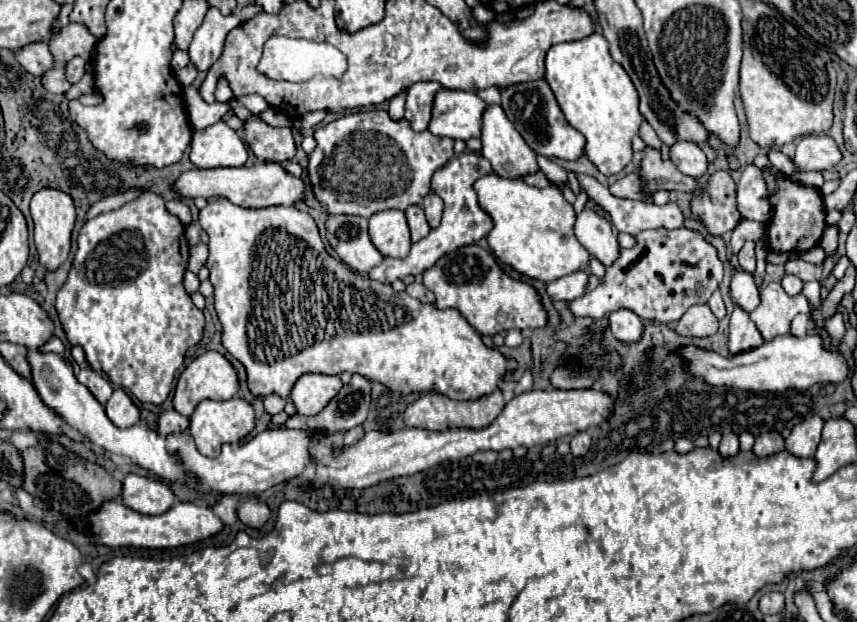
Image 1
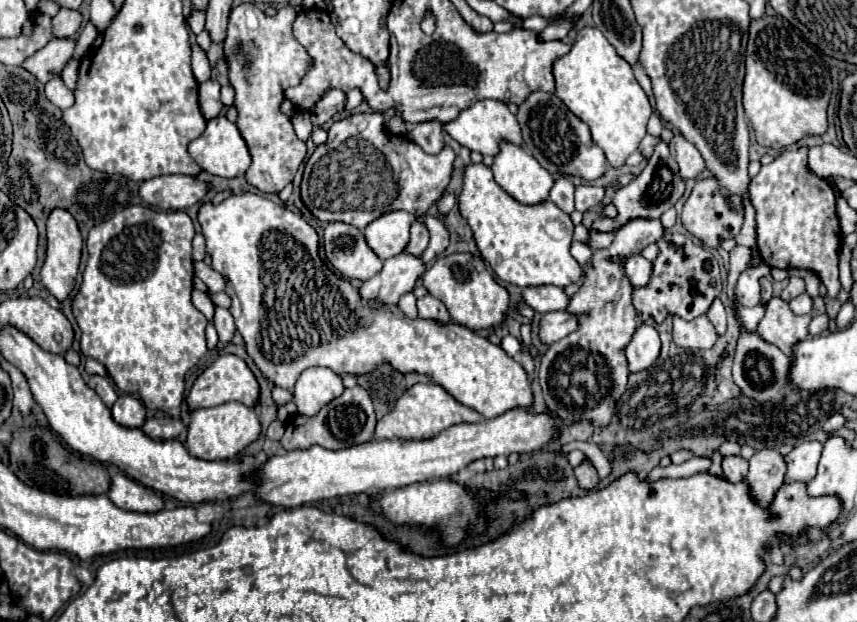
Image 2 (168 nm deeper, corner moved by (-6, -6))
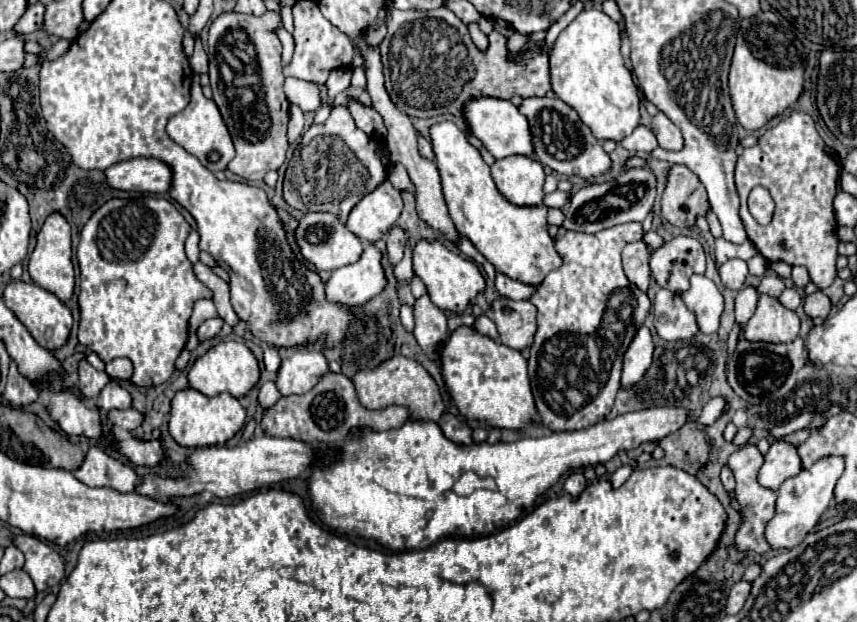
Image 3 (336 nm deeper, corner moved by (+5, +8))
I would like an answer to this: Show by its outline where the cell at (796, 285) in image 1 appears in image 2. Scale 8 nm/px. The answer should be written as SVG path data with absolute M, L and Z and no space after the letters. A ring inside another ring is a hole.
M800 294L790 302L790 308L794 314L810 314L812 310L812 300L808 294Z

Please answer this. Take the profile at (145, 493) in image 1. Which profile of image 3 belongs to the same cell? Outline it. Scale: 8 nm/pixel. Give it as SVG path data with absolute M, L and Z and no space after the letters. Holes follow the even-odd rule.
M93 446L85 454L85 460L79 470L73 472L81 482L87 486L97 486L97 488L113 488L121 494L135 492L139 484L139 476L135 470L119 460L113 460L107 450Z

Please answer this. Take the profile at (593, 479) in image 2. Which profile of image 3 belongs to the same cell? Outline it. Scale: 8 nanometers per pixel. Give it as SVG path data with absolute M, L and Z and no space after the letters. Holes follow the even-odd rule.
M571 472L571 474L567 476L567 480L565 480L565 490L567 490L573 498L577 498L585 486L587 486L587 480L585 480L585 476L583 476L581 472Z

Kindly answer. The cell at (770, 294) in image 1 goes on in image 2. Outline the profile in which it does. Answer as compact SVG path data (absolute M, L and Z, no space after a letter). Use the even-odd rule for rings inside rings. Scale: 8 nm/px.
M772 298L766 306L766 316L758 324L758 336L792 356L792 344L808 338L810 320L810 316L796 316L782 298Z

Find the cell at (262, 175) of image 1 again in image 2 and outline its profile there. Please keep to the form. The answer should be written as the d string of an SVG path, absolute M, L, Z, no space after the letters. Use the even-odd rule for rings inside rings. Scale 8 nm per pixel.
M166 174L144 180L140 184L138 196L162 210L184 210L198 204L208 194L208 184L184 174Z

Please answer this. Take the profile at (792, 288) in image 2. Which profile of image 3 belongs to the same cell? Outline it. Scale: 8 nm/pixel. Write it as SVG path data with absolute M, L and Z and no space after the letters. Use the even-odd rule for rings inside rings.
M765 276L763 280L761 280L761 284L757 286L757 292L759 294L769 294L769 296L779 296L781 292L785 290L785 282L779 278L779 276Z

